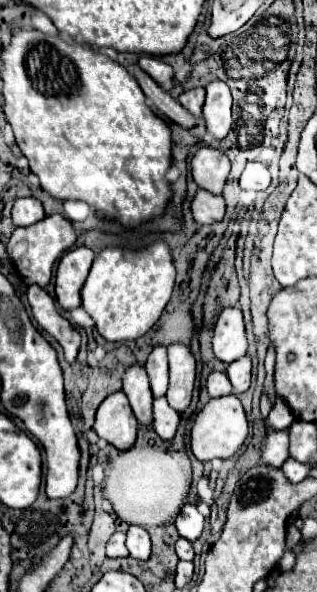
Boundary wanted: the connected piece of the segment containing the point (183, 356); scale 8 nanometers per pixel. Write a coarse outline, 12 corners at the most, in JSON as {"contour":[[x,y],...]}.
{"contour":[[182,343],[168,347],[166,399],[176,411],[192,401],[196,359]]}

